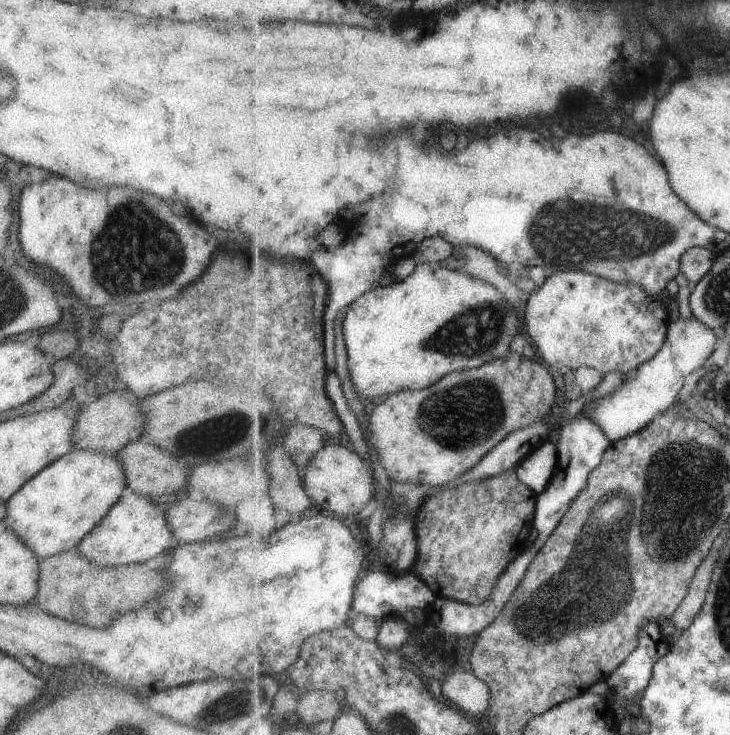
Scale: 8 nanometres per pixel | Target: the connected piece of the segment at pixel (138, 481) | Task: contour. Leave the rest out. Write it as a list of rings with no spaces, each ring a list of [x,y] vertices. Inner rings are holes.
[[[144,438],[125,444],[116,452],[115,458],[123,466],[126,486],[143,496],[151,498],[166,494],[172,498],[173,492],[177,492],[181,486],[187,486],[189,468],[184,467],[175,456],[169,456],[165,450],[159,450]]]

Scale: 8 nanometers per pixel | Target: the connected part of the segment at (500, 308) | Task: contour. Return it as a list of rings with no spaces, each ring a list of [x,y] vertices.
[[[440,262],[421,263],[417,265],[415,272],[405,280],[393,281],[387,286],[379,285],[373,290],[369,290],[350,304],[346,317],[344,318],[343,328],[345,328],[344,340],[347,352],[347,367],[350,373],[350,379],[356,390],[357,395],[362,398],[370,399],[377,402],[386,397],[390,397],[399,391],[404,390],[423,390],[435,384],[440,378],[443,378],[453,370],[465,370],[465,368],[479,368],[483,364],[489,364],[493,360],[499,360],[501,356],[505,356],[511,348],[513,338],[517,336],[519,330],[524,327],[522,313],[515,310],[515,306],[510,306],[510,302],[505,298],[505,294],[499,287],[494,287],[490,282],[485,282],[474,275],[460,273],[458,270],[451,270]]]

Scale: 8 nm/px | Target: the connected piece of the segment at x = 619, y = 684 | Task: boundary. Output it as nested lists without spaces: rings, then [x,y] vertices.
[[[648,622],[642,628],[639,648],[605,681],[622,700],[635,698],[649,686],[655,665],[667,656],[672,640],[658,622]]]

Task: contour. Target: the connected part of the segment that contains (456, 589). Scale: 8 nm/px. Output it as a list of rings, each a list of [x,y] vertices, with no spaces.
[[[516,469],[507,470],[503,474],[497,474],[485,480],[475,480],[475,482],[466,482],[459,484],[457,488],[439,490],[433,496],[427,496],[427,500],[423,502],[423,506],[418,510],[415,516],[415,528],[417,529],[419,541],[419,557],[418,562],[414,564],[413,571],[420,576],[430,587],[434,589],[437,597],[451,598],[451,600],[459,600],[459,602],[467,602],[477,606],[483,604],[493,594],[493,589],[502,574],[506,572],[507,567],[527,550],[528,540],[534,529],[535,512],[538,504],[538,493],[518,477]]]

